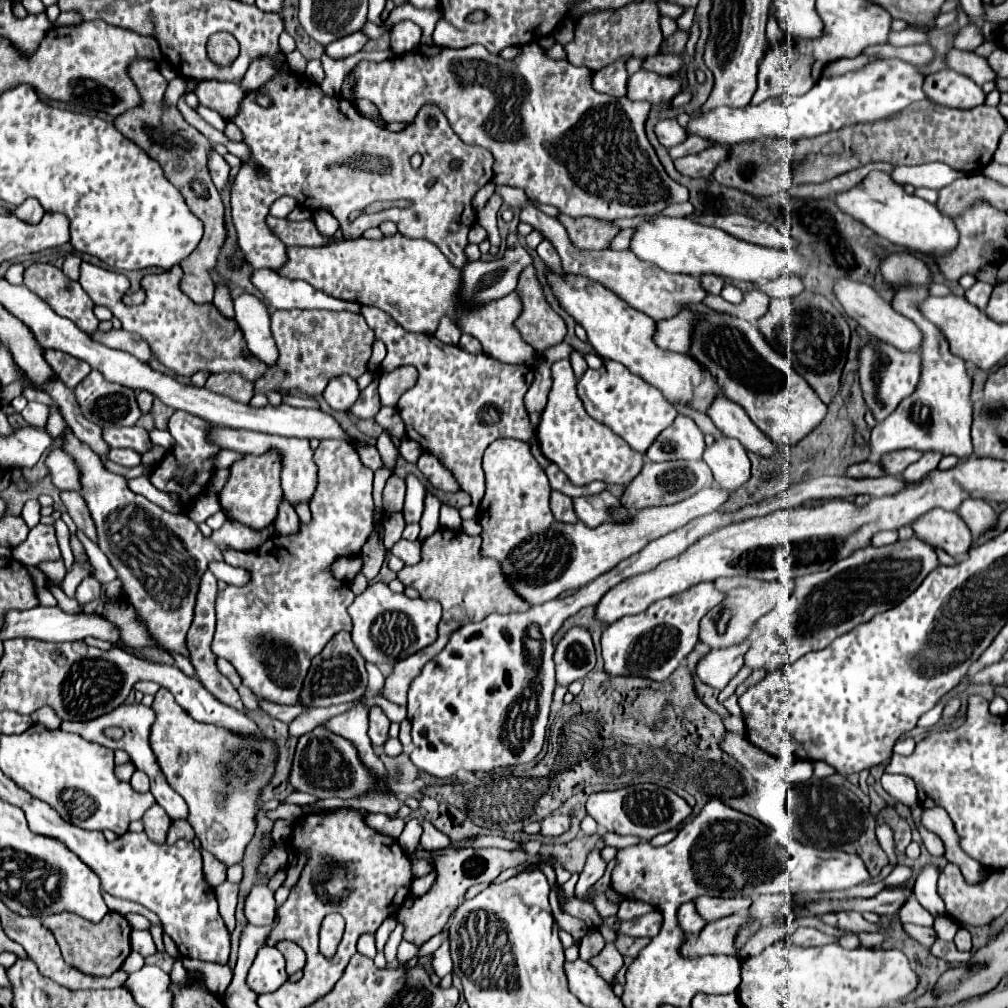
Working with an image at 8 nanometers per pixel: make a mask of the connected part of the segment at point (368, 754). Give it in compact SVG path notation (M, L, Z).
M357 704L357 706L351 708L349 712L339 714L339 716L335 716L335 718L327 720L325 726L327 726L331 732L335 732L335 734L339 734L339 736L343 736L343 738L347 738L347 740L351 740L351 742L355 744L355 748L359 750L361 760L363 760L379 778L387 778L387 770L385 770L385 766L383 766L381 758L373 752L371 740L369 740L369 736L367 736L367 726L369 726L369 724L367 724L367 712L369 712L369 708Z

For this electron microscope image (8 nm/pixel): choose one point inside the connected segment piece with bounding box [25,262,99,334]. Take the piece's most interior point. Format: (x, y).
(65, 296)

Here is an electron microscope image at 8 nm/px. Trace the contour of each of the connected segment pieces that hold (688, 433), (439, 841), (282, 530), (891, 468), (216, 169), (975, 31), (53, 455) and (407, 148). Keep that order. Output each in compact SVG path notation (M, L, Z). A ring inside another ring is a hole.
M677 416L675 422L655 438L651 450L647 450L647 458L651 462L699 460L703 450L705 442L697 424L689 416Z
M423 820L421 826L423 826L421 848L425 848L425 850L441 850L441 848L447 848L451 844L451 840L443 832L439 832L431 822Z
M283 500L283 504L279 506L279 516L277 516L277 520L275 520L275 534L279 532L279 534L283 534L283 536L291 536L291 534L297 534L299 532L299 516L297 516L297 512L295 512L295 508L287 502L287 500Z
M897 450L893 454L883 456L881 466L887 470L887 474L899 476L909 464L917 462L921 456L923 456L923 452L919 452L919 450Z
M213 152L209 158L209 172L219 192L229 188L229 164L217 152Z
M973 24L963 28L955 38L955 48L959 48L959 50L975 50L981 44L983 44L983 36L981 36L979 28Z
M53 448L45 460L51 482L59 490L79 490L79 470L71 456L61 448Z
M283 74L261 86L257 92L251 92L245 96L241 112L233 118L233 122L241 128L245 136L245 144L251 148L253 162L243 164L239 174L235 176L235 182L231 184L231 208L233 208L233 222L239 236L239 248L245 256L245 260L255 268L279 268L287 261L286 246L277 240L267 224L265 216L269 212L269 206L289 194L297 198L299 206L305 206L309 210L325 208L333 212L343 228L345 236L359 238L363 230L379 226L383 220L391 220L397 224L399 232L407 238L425 238L439 246L439 250L449 258L449 262L457 268L463 268L467 264L467 232L475 224L475 212L471 208L473 194L491 182L493 178L493 158L489 150L483 150L481 146L469 146L459 140L459 136L451 130L445 114L425 104L419 110L413 122L409 122L399 132L377 132L377 126L361 116L357 108L353 108L353 102L341 98L341 96L325 96L319 86L303 80L297 74ZM257 96L267 96L271 100L269 106L259 106ZM437 118L437 126L429 128L427 120ZM419 152L423 156L423 164L419 168L411 166L411 156ZM453 158L461 160L459 170L451 170L449 162ZM253 166L263 166L269 170L269 176L259 178L253 170ZM381 202L381 210L377 212L365 212L367 206Z

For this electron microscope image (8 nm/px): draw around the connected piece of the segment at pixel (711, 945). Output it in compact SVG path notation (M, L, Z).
M743 914L709 922L699 934L691 934L687 942L683 942L683 946L679 948L681 958L693 958L703 954L737 954L737 948L733 948L733 936L737 928L747 920L749 916Z

